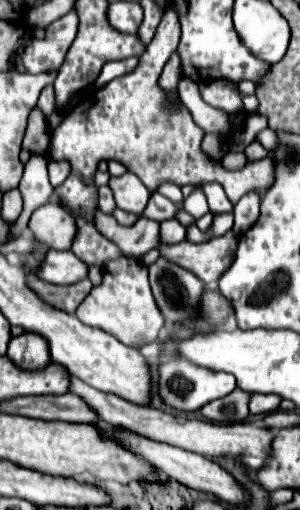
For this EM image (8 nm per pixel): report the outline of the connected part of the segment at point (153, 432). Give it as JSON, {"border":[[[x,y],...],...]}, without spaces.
{"border":[[[71,376],[69,380],[71,380],[69,392],[79,396],[81,400],[85,400],[101,420],[105,420],[113,426],[121,426],[121,428],[127,428],[127,430],[137,432],[141,436],[147,436],[151,440],[165,442],[165,444],[171,444],[171,446],[179,446],[179,448],[185,448],[185,450],[191,450],[191,452],[197,452],[197,454],[209,456],[209,458],[217,458],[217,456],[227,454],[227,456],[233,456],[233,458],[237,458],[237,456],[255,456],[255,458],[265,460],[269,456],[269,448],[271,448],[271,440],[273,440],[275,432],[263,428],[261,424],[239,422],[239,424],[219,426],[219,424],[211,424],[211,422],[205,422],[205,420],[179,418],[179,416],[167,414],[163,410],[133,404],[133,402],[123,400],[115,394],[99,392],[95,388],[91,388],[89,384],[77,380],[75,376]]]}

